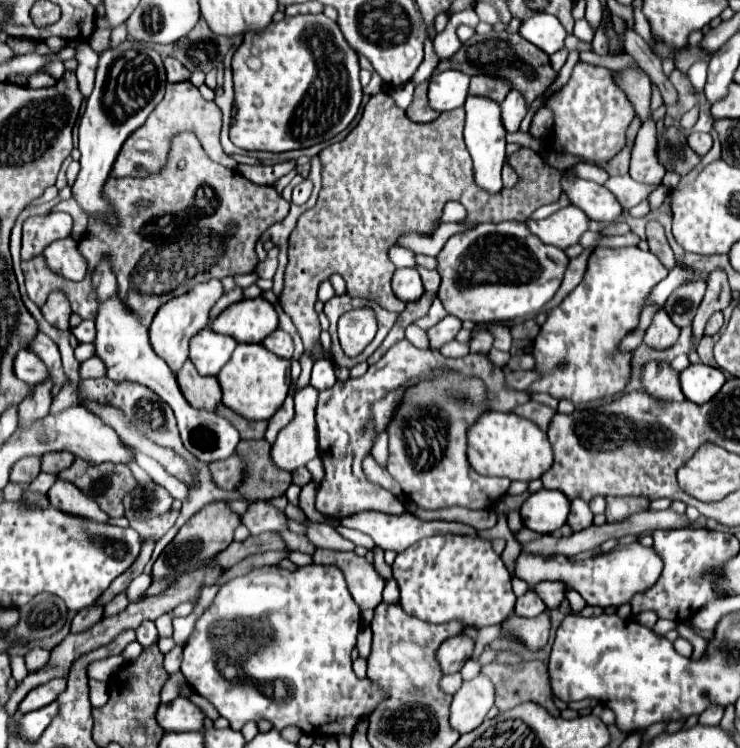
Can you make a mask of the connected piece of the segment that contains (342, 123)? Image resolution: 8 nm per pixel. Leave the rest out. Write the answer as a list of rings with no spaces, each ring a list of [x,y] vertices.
[[[322,13],[284,17],[278,23],[270,23],[260,33],[246,33],[242,45],[232,57],[232,71],[236,117],[230,127],[230,141],[248,151],[282,153],[330,141],[352,123],[362,101],[358,55],[346,43],[336,21],[324,17]]]

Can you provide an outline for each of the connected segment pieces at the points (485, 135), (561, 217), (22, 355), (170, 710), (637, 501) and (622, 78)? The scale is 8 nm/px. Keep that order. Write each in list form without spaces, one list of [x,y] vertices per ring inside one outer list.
[[[468,97],[466,101],[466,127],[464,127],[464,141],[470,151],[470,157],[474,161],[474,181],[480,189],[484,189],[490,195],[496,195],[502,191],[502,179],[500,169],[504,163],[504,141],[506,129],[500,121],[500,105],[494,101],[488,101],[486,97]]]
[[[568,205],[542,221],[528,219],[526,225],[542,243],[554,245],[558,249],[568,249],[576,245],[580,237],[588,231],[590,219],[576,205]]]
[[[20,349],[14,359],[14,375],[28,385],[36,385],[36,381],[44,381],[44,377],[50,377],[48,367],[32,353],[30,349]]]
[[[174,699],[168,705],[162,703],[156,713],[156,721],[164,731],[202,731],[204,711],[196,707],[190,699]]]
[[[606,497],[606,519],[622,521],[632,513],[646,511],[650,505],[648,497]]]
[[[640,69],[620,71],[616,83],[626,93],[626,97],[632,101],[640,121],[646,123],[652,117],[652,111],[650,111],[650,79],[648,79],[648,75],[642,75]]]

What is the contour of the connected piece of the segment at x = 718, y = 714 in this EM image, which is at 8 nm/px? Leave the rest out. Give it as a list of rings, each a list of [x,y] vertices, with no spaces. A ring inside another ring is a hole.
[[[718,705],[718,707],[708,707],[708,709],[700,715],[700,723],[704,723],[704,725],[718,725],[720,719],[722,719],[722,715],[724,715],[722,705]]]

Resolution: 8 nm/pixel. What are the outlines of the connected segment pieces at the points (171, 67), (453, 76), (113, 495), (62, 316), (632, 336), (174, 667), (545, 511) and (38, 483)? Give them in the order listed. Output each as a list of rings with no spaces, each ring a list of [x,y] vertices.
[[[172,57],[164,59],[164,67],[166,67],[170,83],[180,83],[180,81],[186,81],[190,77],[190,71],[180,61],[176,61]]]
[[[454,69],[436,73],[430,79],[430,87],[428,87],[430,107],[438,113],[462,107],[468,95],[468,83],[470,83],[470,77]]]
[[[76,457],[74,463],[58,475],[66,481],[72,481],[80,491],[94,499],[110,517],[124,517],[122,499],[138,485],[126,465],[90,465],[80,457]]]
[[[52,291],[46,305],[42,307],[42,315],[48,323],[52,323],[58,329],[68,329],[68,317],[70,317],[70,301],[64,297],[62,291]]]
[[[632,331],[632,333],[628,333],[622,341],[620,341],[620,345],[618,345],[618,349],[622,351],[622,347],[624,347],[624,351],[634,351],[640,343],[642,343],[642,337],[644,337],[644,333],[642,331]]]
[[[175,645],[174,648],[164,655],[164,668],[169,674],[180,671],[180,665],[182,661],[183,648]]]
[[[540,489],[532,493],[520,507],[524,527],[536,533],[554,533],[560,529],[570,513],[570,501],[560,491]]]
[[[40,473],[30,485],[28,485],[28,489],[30,491],[34,491],[34,493],[42,493],[42,495],[46,495],[48,493],[48,489],[52,487],[52,481],[56,481],[56,477],[54,475],[48,475],[48,473]]]

